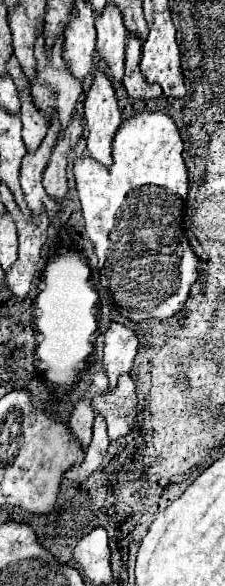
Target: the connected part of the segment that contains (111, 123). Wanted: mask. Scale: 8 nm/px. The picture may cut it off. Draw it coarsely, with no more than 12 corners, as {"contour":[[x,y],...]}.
{"contour":[[96,73],[84,101],[88,157],[112,163],[122,117],[112,83]]}

